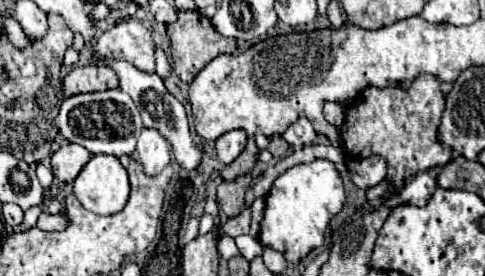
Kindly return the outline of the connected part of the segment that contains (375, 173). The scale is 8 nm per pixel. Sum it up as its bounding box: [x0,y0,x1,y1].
[348,154,386,188]

